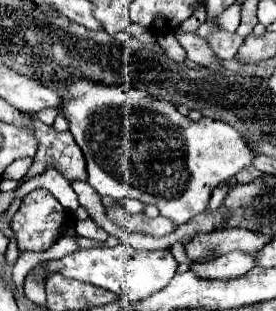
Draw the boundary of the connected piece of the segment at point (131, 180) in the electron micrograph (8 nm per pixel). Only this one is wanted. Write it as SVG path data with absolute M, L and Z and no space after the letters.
M73 79L63 93L65 105L63 115L69 121L69 131L73 133L77 145L81 147L87 161L87 181L95 187L99 195L113 199L133 197L145 205L157 205L159 213L173 223L181 225L205 211L211 191L237 175L245 165L251 165L251 147L231 125L203 117L193 121L177 111L175 105L167 101L157 101L145 91L135 91L131 87L105 87L85 79Z

